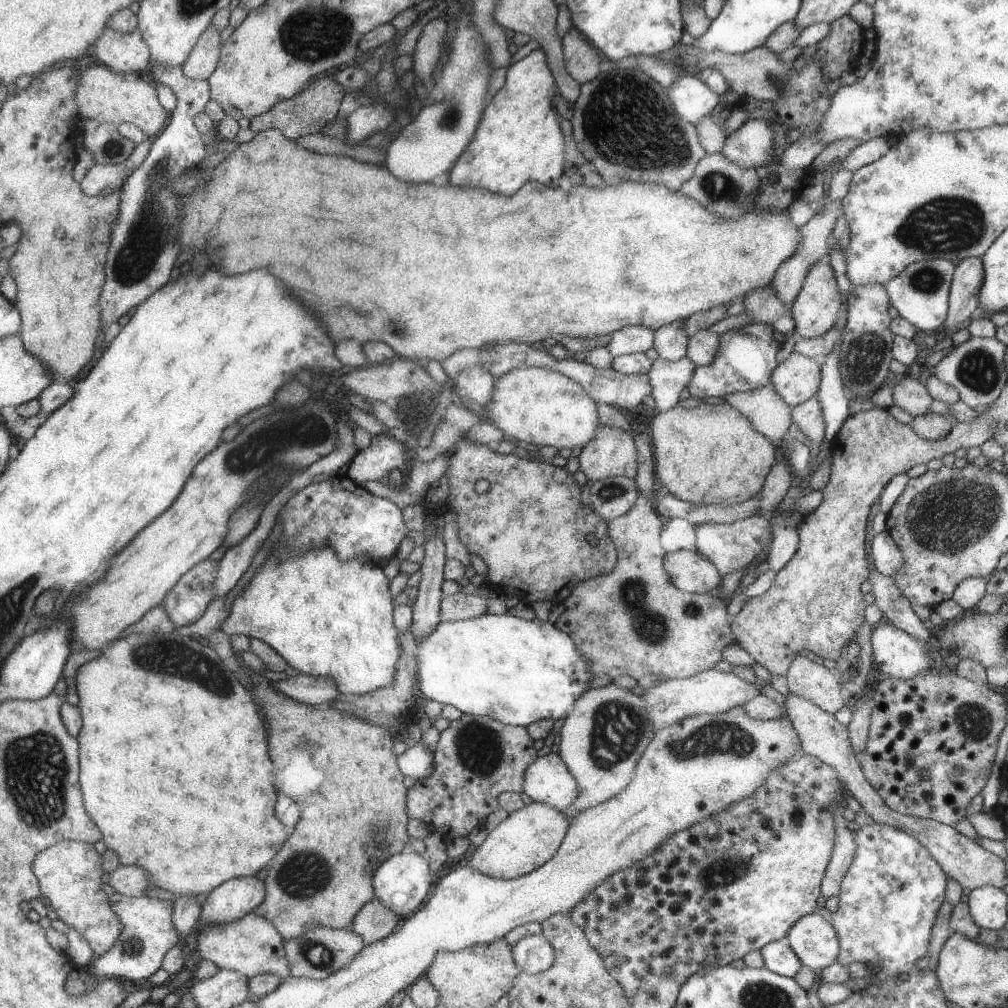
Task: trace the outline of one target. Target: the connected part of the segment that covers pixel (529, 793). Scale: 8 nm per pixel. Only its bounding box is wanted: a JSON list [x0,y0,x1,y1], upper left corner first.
[521,752,579,810]

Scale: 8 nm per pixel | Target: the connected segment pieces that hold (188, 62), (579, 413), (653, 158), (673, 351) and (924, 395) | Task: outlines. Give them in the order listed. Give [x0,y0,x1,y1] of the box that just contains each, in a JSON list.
[[180,24,219,80],[483,367,597,448],[568,66,706,192],[653,320,688,362],[892,376,932,418]]

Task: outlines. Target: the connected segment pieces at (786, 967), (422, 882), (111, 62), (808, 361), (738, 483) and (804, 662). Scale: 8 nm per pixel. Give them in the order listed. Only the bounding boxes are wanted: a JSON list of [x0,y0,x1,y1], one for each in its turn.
[[758,937,801,978],[372,849,431,920],[92,27,149,73],[771,353,820,406],[651,401,775,505],[785,655,848,714]]

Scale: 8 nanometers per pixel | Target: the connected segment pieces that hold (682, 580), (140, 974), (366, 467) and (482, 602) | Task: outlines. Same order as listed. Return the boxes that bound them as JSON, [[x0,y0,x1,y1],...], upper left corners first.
[[664,549,721,594],[89,893,179,987],[342,434,407,484],[440,592,487,622]]

